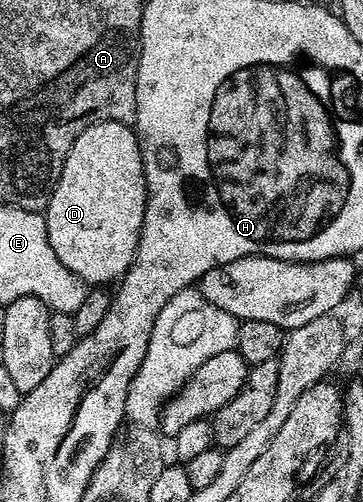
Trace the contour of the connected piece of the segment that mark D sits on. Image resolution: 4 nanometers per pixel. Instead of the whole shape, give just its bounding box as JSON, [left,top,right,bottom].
[42,122,147,286]

